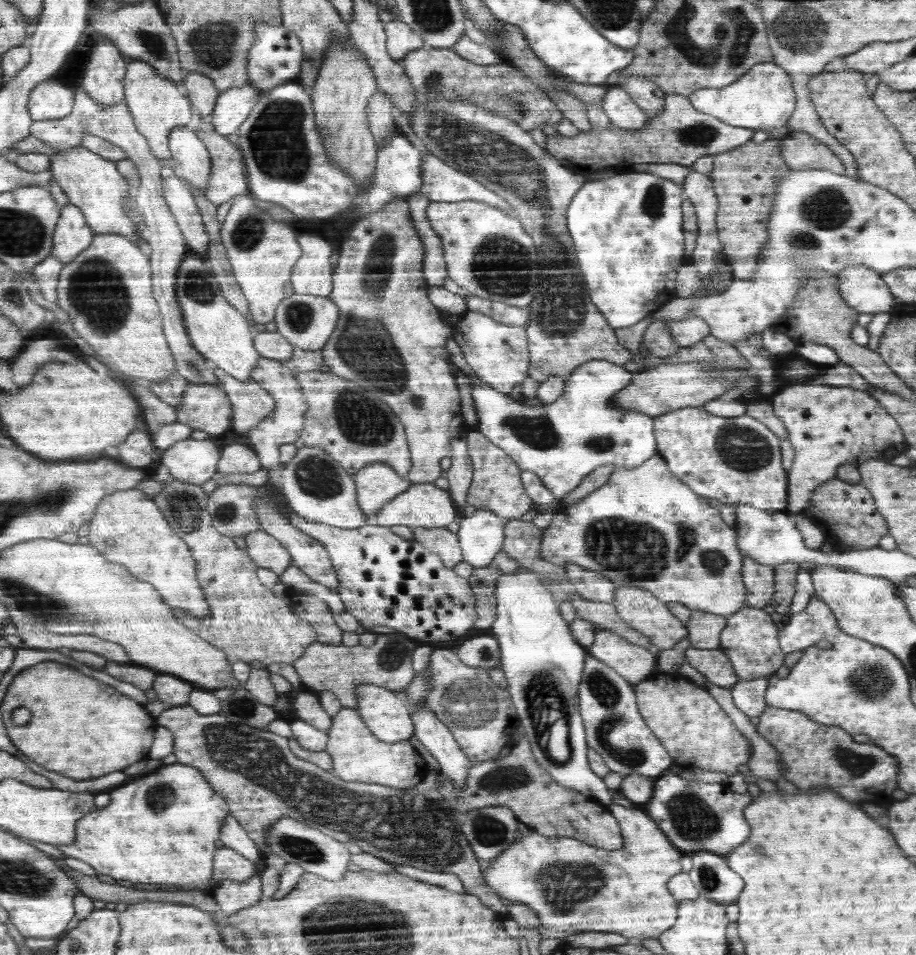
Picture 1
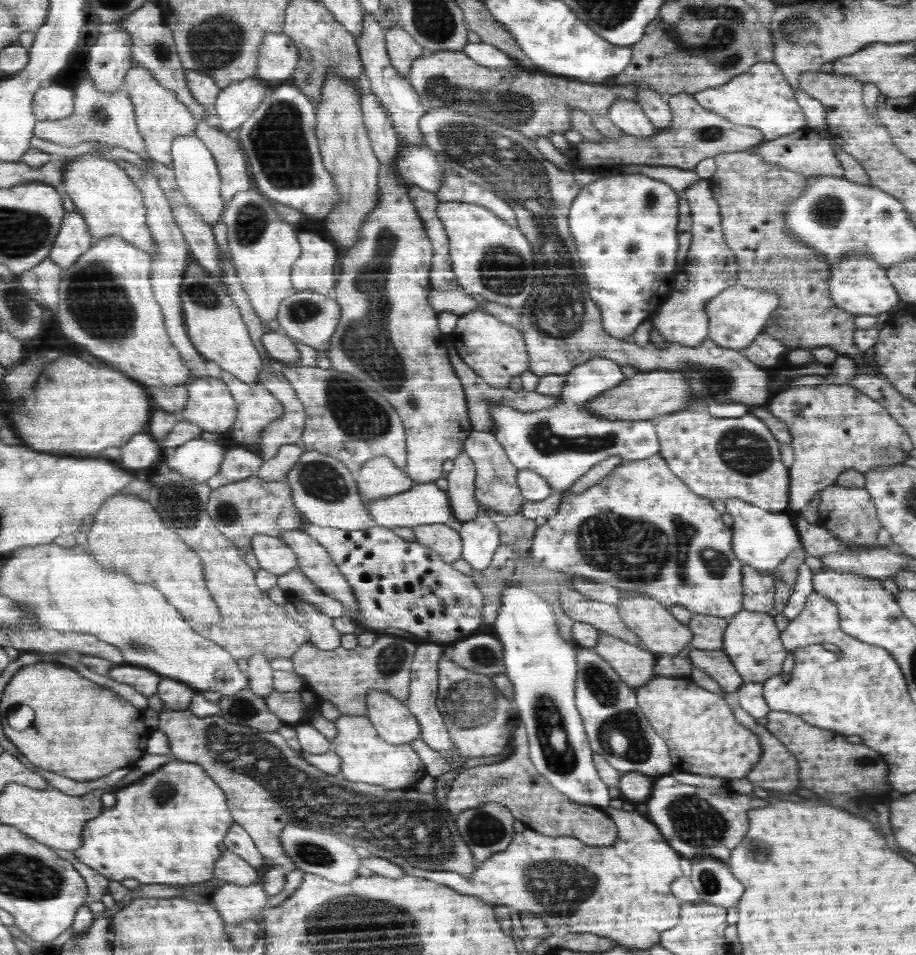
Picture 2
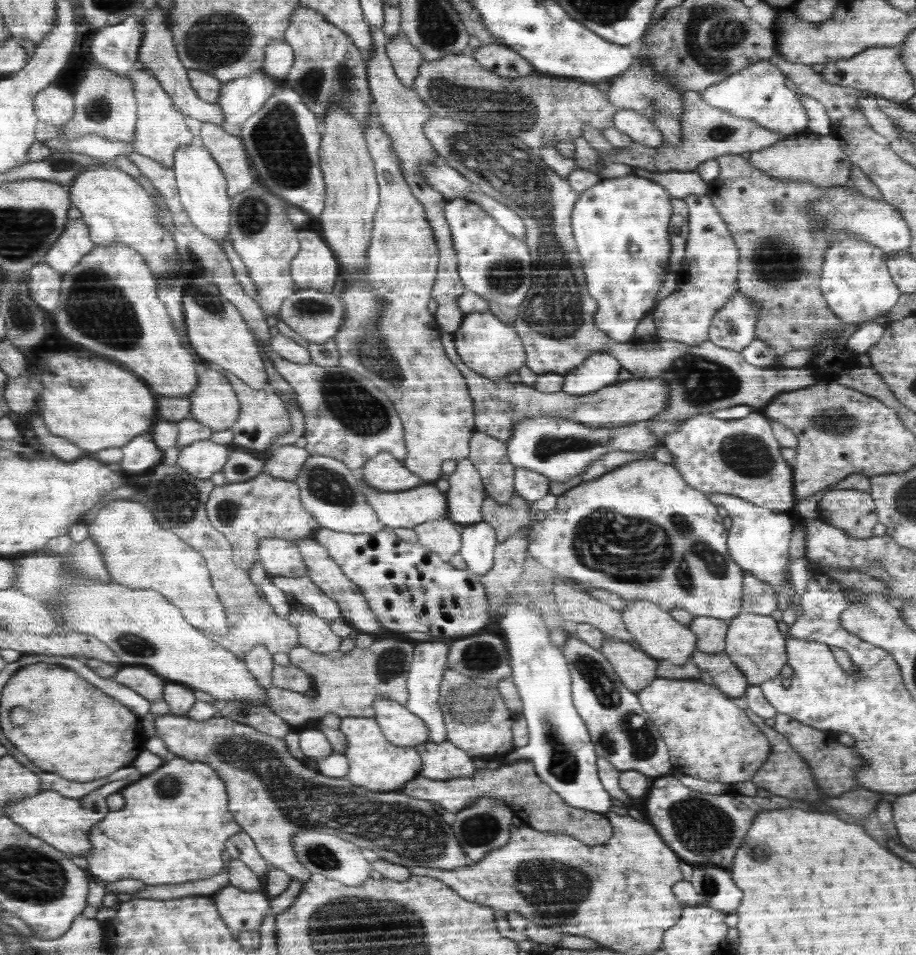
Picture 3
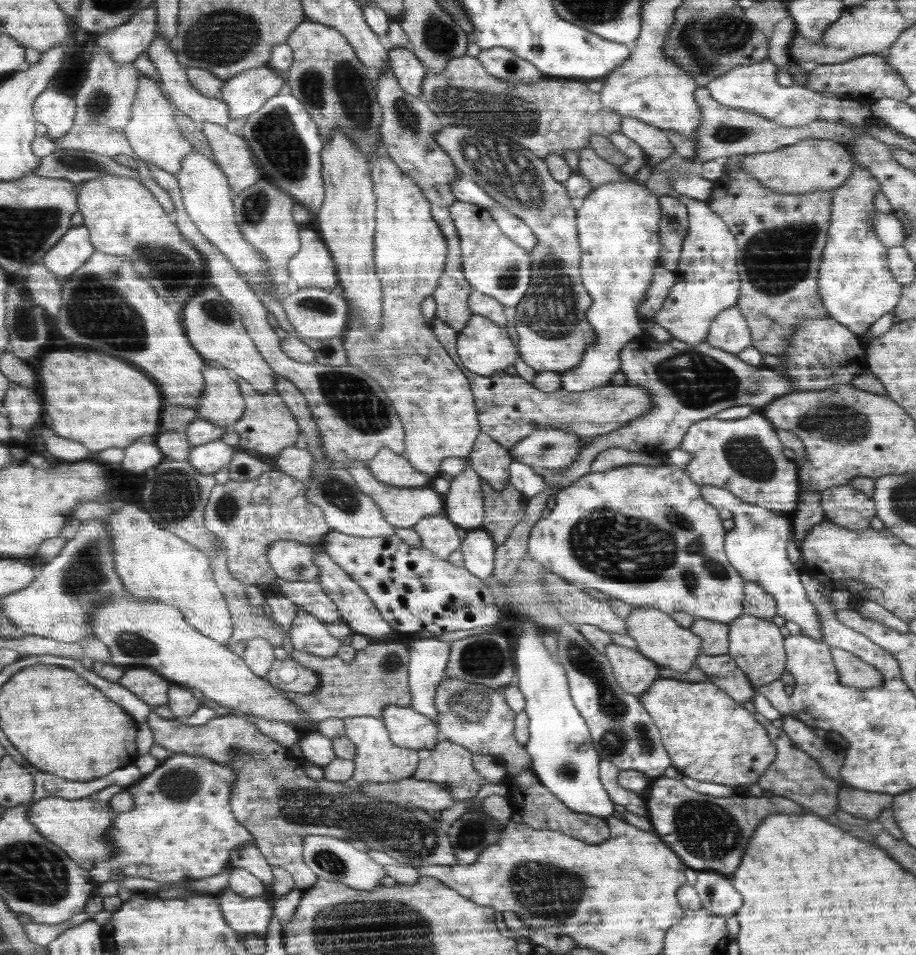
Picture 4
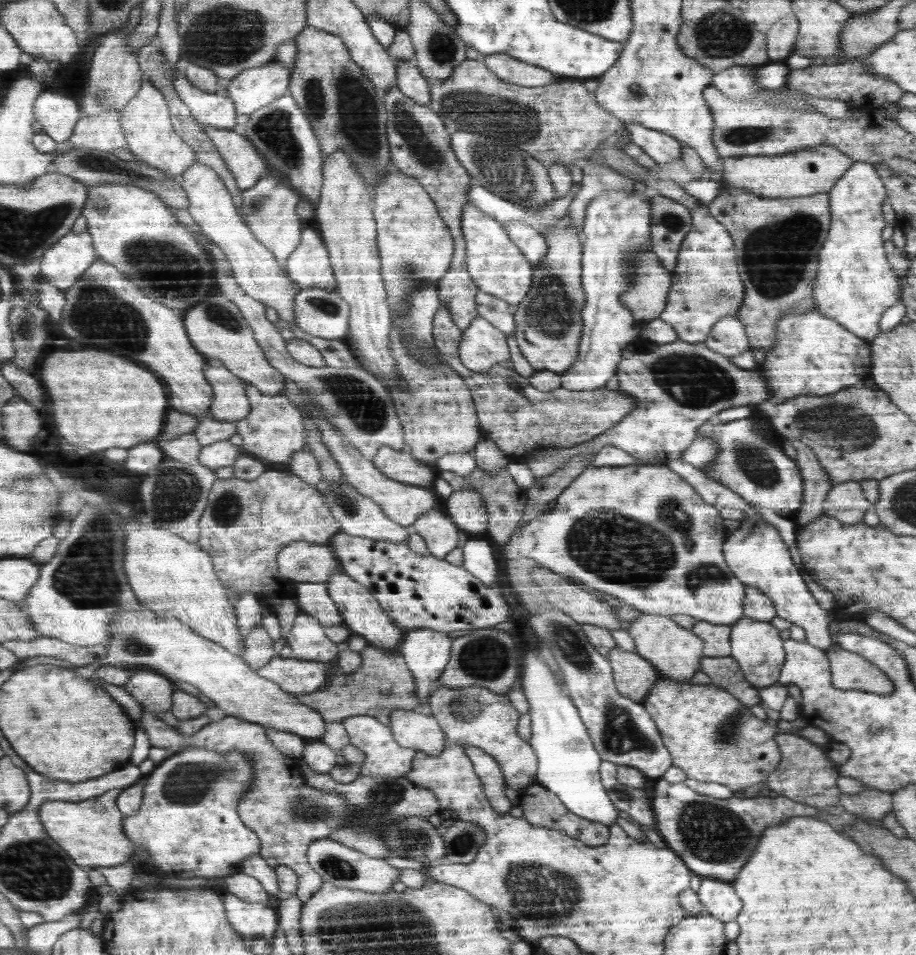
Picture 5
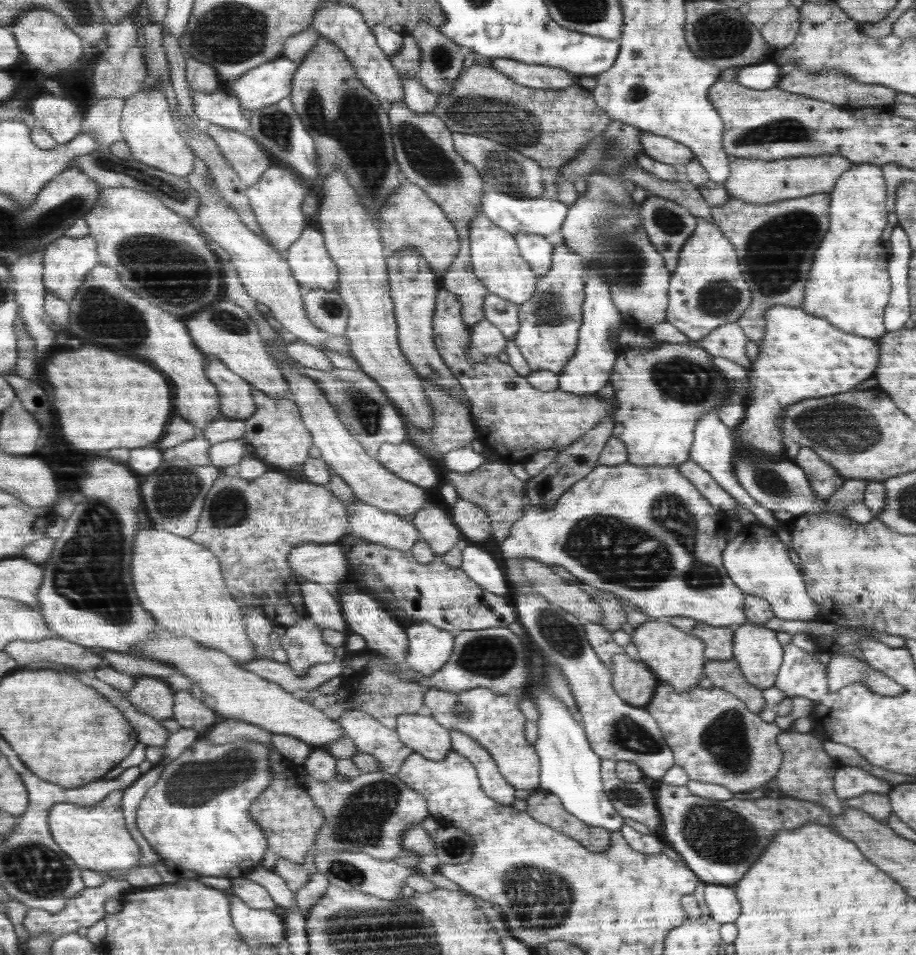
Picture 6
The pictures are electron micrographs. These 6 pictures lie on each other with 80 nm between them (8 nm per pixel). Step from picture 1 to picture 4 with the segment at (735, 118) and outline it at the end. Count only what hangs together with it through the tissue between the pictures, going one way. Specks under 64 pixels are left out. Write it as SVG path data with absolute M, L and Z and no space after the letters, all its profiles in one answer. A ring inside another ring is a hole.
M771 60L760 61L748 66L736 66L705 85L716 102L746 112L759 114L773 120L778 126L804 126L817 119L828 122L865 124L873 116L869 101L845 97L828 97L808 88L793 84L784 86L777 83L777 67Z

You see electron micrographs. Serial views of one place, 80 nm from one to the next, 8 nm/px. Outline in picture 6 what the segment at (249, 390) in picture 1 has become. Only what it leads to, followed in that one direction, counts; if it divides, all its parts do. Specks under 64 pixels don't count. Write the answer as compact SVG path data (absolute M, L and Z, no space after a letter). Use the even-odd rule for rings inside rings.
M254 389L255 405L258 407L250 418L244 419L245 431L242 436L247 455L274 465L284 472L296 470L308 462L308 450L314 444L314 436L303 422L302 413L291 397L275 399Z

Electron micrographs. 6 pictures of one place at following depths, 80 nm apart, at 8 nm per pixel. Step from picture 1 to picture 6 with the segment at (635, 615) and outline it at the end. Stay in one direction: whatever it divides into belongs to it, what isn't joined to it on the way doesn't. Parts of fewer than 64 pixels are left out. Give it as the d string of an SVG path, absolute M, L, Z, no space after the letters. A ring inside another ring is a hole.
M648 619L634 628L631 635L632 642L636 645L644 663L652 674L660 676L660 682L672 686L680 694L688 694L699 686L703 670L706 668L708 659L706 658L706 643L703 639L696 638L695 635L680 630L672 623L665 620Z

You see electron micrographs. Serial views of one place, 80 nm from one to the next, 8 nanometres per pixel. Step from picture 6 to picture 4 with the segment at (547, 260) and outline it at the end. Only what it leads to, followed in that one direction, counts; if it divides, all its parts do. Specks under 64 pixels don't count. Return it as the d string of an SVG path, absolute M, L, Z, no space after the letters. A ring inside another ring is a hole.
M492 208L488 211L492 219L498 224L498 227L508 238L518 243L518 246L524 247L529 255L534 250L536 238L532 229L530 229L519 217L512 215L502 208Z

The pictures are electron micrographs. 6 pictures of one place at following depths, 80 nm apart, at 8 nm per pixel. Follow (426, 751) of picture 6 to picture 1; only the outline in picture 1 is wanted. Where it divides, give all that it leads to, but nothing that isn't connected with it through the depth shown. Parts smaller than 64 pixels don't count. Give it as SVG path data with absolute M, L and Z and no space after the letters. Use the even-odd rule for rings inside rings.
M360 684L356 688L356 701L358 701L358 704L356 704L355 710L362 715L364 723L367 724L368 728L371 728L376 738L383 740L385 743L393 743L408 741L415 736L416 728L415 722L411 717L411 709L401 695L374 684Z

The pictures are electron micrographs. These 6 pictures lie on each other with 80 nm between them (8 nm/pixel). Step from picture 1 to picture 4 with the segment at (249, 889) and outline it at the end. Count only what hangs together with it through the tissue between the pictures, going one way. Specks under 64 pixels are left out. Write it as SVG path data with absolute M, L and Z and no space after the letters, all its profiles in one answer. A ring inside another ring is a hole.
M228 889L219 895L219 899L230 926L237 933L264 936L273 914L262 897L246 898Z

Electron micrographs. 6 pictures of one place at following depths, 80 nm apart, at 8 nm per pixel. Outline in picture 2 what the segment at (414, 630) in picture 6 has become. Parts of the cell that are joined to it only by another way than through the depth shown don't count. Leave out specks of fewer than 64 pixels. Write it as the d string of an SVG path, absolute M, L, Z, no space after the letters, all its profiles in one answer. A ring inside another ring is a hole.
M418 643L411 664L409 698L406 700L408 710L419 719L420 727L423 728L419 740L430 746L432 750L441 752L443 756L449 756L456 747L452 742L446 724L443 722L442 712L436 703L436 698L439 697L440 658L444 657L448 651L449 649L442 643Z

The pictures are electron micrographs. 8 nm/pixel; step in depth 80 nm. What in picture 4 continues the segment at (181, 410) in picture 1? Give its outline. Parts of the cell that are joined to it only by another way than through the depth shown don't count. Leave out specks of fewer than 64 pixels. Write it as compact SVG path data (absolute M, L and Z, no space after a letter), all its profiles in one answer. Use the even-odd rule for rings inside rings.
M207 367L205 370L207 389L196 408L198 418L206 419L218 426L230 426L243 416L246 400L238 385L238 378L229 368Z

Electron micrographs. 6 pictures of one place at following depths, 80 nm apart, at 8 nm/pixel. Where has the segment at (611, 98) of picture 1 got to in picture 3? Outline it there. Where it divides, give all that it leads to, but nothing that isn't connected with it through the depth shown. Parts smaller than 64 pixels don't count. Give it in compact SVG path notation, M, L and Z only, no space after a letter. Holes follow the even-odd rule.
M618 109L613 114L613 125L632 140L646 146L656 149L666 144L661 130L657 128L653 121L635 110Z

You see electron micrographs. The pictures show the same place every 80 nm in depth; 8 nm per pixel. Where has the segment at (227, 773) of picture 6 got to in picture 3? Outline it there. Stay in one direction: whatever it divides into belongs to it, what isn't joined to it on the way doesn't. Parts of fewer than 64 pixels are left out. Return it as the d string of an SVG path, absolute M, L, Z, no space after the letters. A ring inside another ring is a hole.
M173 755L167 763L152 774L145 775L140 782L122 791L128 804L122 810L112 811L91 832L95 848L86 853L88 870L106 883L124 878L136 878L148 885L186 884L214 878L226 865L226 848L242 826L236 822L231 811L231 794L227 782L210 763L192 761Z

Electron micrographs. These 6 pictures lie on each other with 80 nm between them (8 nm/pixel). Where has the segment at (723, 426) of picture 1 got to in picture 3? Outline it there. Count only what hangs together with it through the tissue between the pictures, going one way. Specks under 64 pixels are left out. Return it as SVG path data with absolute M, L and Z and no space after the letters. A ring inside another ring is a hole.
M763 412L750 413L740 419L714 418L711 413L697 414L681 422L674 431L663 438L662 446L674 457L676 470L696 490L708 494L728 494L743 498L757 506L766 507L776 513L788 512L794 506L792 494L792 470L780 456L780 442L774 435L770 419Z

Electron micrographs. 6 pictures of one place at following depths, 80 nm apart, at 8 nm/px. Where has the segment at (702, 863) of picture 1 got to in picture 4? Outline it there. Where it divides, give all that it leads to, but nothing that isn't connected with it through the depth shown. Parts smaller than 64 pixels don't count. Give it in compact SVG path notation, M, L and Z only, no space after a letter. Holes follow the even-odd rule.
M698 871L696 884L701 905L713 915L725 918L738 912L742 906L742 896L736 892L730 876L714 871Z

